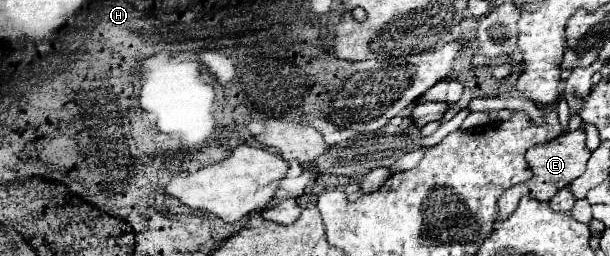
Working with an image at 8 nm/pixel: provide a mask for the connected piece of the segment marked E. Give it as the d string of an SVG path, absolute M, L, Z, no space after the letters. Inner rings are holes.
M576 129L576 131L568 131L568 133L562 133L560 137L544 143L544 145L534 145L528 149L526 153L526 161L532 169L532 179L526 181L526 183L520 183L520 185L514 185L510 187L508 191L502 193L502 197L498 199L498 207L500 207L500 213L498 213L498 223L512 215L520 197L524 195L530 195L538 201L550 201L560 189L568 187L578 175L584 173L586 169L586 161L590 157L590 151L584 149L584 141L586 141L586 131L584 129Z

